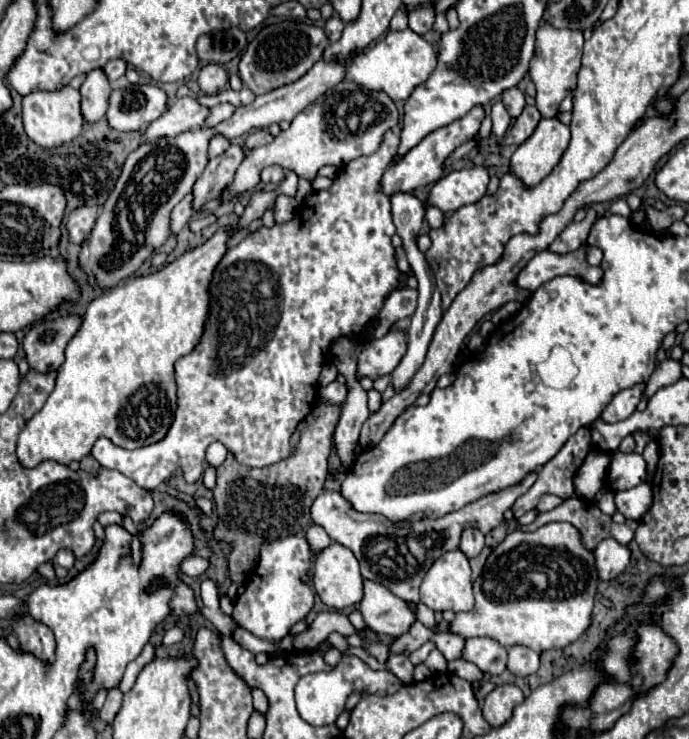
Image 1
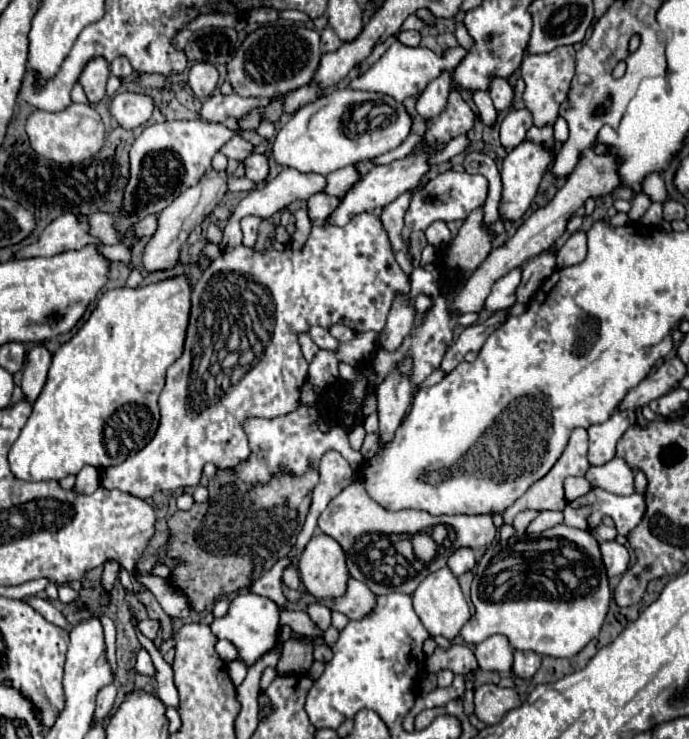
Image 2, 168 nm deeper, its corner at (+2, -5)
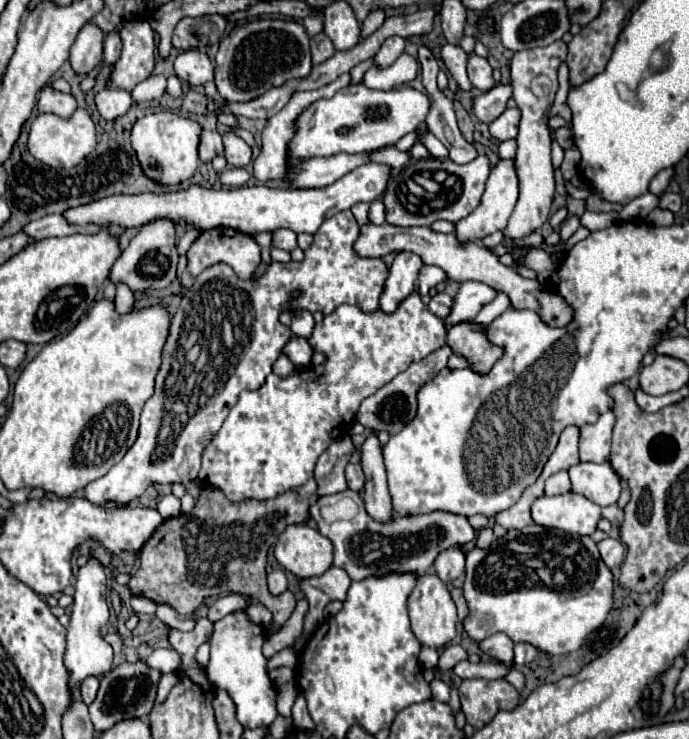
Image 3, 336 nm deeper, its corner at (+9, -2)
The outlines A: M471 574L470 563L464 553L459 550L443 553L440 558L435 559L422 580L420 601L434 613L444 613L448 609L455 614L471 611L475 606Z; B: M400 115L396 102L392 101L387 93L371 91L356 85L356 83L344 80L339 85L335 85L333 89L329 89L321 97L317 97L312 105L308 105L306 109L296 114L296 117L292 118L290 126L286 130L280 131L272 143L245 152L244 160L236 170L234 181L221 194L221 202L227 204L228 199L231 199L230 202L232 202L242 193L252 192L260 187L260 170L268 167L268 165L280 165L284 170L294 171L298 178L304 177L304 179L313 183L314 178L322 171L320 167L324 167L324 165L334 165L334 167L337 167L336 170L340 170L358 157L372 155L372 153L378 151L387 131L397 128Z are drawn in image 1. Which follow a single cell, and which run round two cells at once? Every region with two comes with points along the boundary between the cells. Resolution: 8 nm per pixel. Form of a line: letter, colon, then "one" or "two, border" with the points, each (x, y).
A: one
B: one

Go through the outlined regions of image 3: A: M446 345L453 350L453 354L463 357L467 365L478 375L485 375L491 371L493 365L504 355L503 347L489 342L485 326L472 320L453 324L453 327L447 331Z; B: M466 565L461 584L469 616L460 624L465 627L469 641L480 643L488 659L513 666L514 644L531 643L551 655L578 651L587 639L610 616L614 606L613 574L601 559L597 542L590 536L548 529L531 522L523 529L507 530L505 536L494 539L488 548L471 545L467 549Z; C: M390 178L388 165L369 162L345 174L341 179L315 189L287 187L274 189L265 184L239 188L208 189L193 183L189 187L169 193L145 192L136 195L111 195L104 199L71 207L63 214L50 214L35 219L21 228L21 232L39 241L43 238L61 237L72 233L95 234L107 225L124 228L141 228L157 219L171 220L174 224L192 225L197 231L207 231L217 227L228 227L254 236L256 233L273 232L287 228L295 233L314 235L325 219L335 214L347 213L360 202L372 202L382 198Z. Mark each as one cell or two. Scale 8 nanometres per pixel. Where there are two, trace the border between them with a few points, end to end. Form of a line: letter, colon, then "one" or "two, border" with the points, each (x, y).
A: one
B: two, border (479, 642), (494, 632), (504, 632), (514, 643)
C: two, border (63, 214), (62, 216), (70, 224), (83, 225), (94, 223), (101, 228)

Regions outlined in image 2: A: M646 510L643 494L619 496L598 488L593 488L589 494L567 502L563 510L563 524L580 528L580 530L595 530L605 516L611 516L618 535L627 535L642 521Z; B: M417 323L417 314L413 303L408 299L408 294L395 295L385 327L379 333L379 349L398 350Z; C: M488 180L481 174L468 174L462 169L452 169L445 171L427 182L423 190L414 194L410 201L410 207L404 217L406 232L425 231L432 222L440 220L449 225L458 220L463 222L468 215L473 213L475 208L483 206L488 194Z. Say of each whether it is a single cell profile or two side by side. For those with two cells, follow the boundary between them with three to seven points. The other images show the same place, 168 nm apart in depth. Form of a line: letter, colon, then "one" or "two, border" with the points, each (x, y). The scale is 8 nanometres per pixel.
A: one
B: one
C: one

